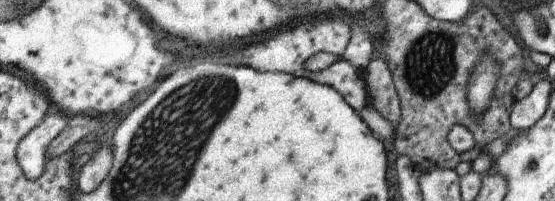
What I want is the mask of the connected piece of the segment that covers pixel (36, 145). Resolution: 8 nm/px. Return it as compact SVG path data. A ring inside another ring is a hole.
M51 109L44 120L18 142L16 159L28 180L36 180L40 174L44 174L46 149L66 128L69 119L64 112Z

